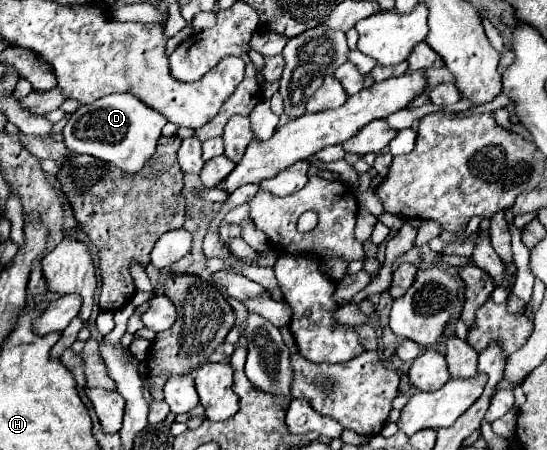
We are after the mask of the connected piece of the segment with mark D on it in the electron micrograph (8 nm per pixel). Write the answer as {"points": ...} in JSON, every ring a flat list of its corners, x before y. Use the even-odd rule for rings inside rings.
{"points":[[114,93,90,105,82,105,68,119,62,135,66,147,72,153,86,153,96,159,114,163,126,173,138,173,156,153,156,143,166,123,168,121,162,113,156,113,132,93]]}

